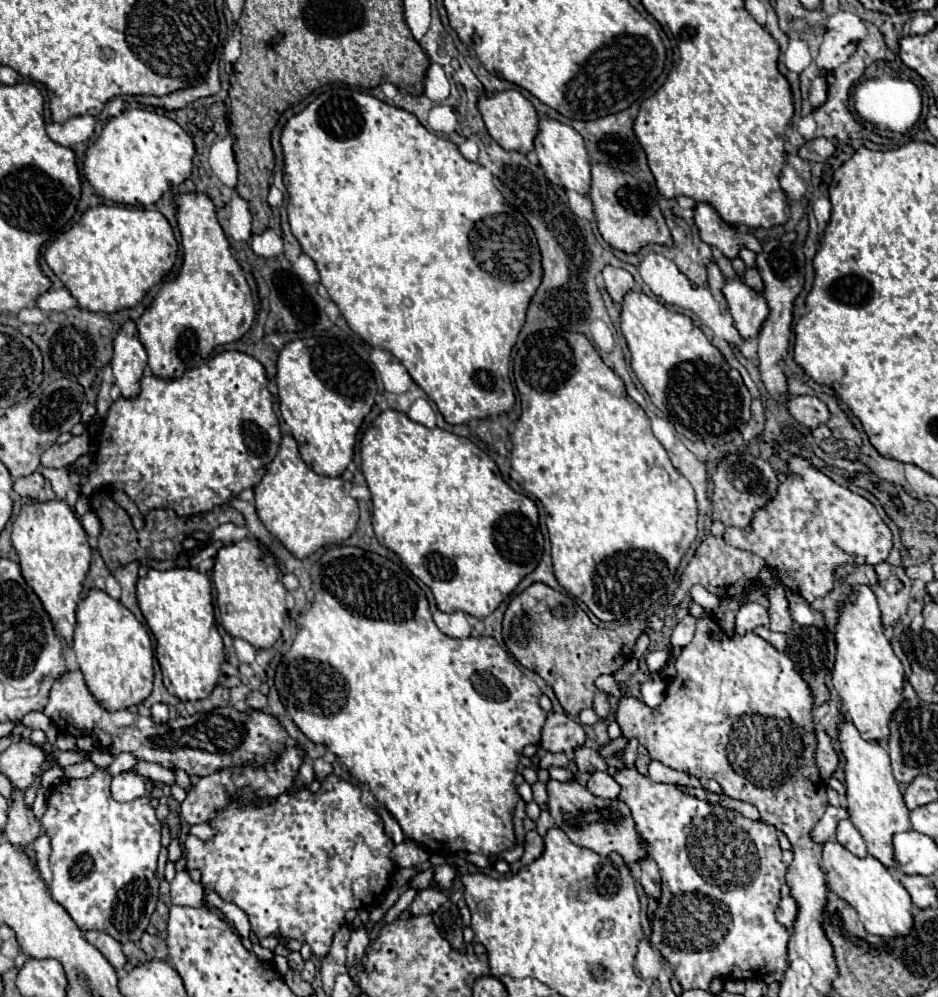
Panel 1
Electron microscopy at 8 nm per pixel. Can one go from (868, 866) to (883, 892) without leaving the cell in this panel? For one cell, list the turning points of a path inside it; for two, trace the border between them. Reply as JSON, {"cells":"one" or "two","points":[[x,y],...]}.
{"cells":"one","points":[[869,881]]}

